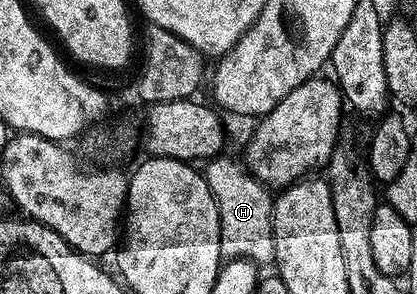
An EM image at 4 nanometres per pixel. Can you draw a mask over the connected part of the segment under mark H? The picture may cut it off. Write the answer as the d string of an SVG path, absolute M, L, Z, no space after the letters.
M220 154L206 161L207 185L217 202L221 222L221 254L224 261L252 260L256 266L270 265L275 258L275 235L271 225L273 196L266 184L247 171L246 163Z

